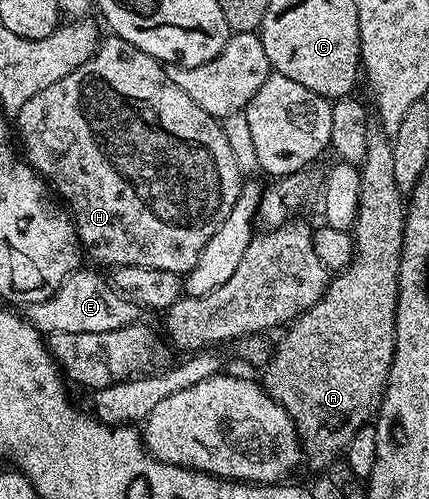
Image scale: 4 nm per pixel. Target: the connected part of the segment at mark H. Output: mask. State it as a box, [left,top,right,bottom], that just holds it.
[17,34,241,274]

